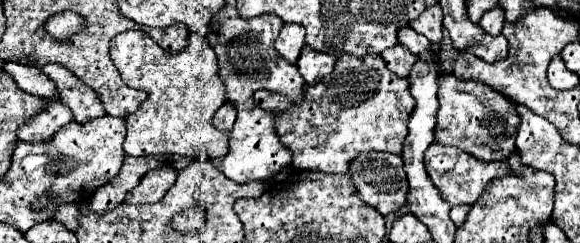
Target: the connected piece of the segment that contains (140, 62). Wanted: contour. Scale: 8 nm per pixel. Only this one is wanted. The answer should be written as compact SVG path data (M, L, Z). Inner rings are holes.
M126 30L118 34L110 42L112 60L124 78L124 82L132 88L140 88L148 92L148 100L126 118L126 140L124 140L124 154L126 156L154 156L154 154L178 154L186 158L220 158L228 154L228 132L216 130L212 124L214 112L226 102L226 86L218 76L218 58L214 50L206 42L204 36L192 32L188 36L188 46L176 54L166 54L152 38L148 38L140 30Z

